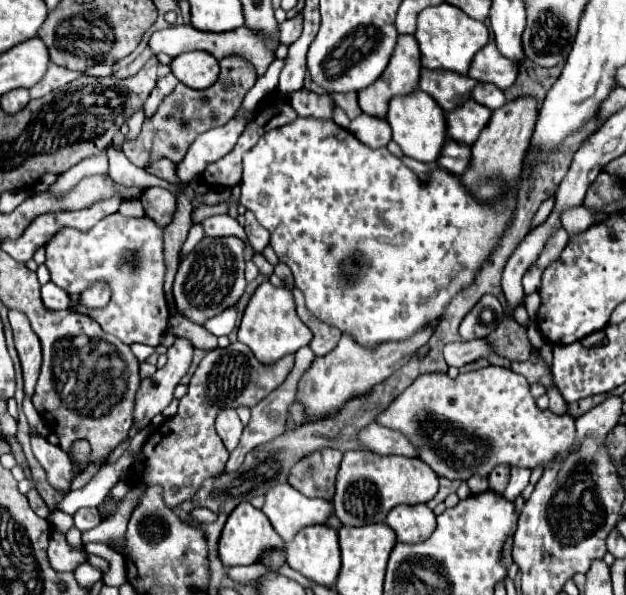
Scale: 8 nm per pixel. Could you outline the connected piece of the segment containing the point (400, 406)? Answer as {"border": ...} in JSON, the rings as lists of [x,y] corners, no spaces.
{"border":[[[489,366],[459,374],[451,378],[445,372],[427,372],[421,374],[409,388],[399,394],[387,410],[379,412],[375,418],[377,424],[401,432],[417,450],[417,456],[433,468],[437,476],[445,476],[449,480],[465,482],[471,476],[489,476],[495,466],[519,466],[527,470],[535,470],[537,466],[549,468],[557,460],[563,460],[567,452],[571,452],[575,444],[575,420],[573,416],[555,414],[549,408],[541,410],[535,404],[535,398],[529,392],[529,382],[525,376],[503,368],[503,366]]]}

